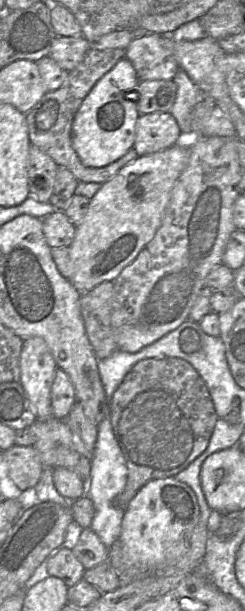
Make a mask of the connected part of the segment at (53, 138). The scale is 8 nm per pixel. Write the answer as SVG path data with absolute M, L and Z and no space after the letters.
M91 48L82 62L69 71L68 77L62 86L56 90L47 91L25 114L30 144L47 154L58 167L68 169L78 182L103 184L138 157L138 154L132 148L124 156L107 166L86 167L81 163L72 146L72 125L76 112L97 81L122 58L125 58L125 50L123 49L98 50Z

